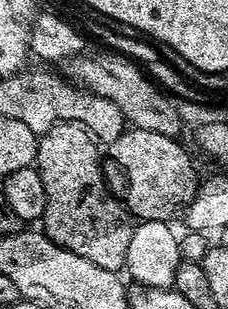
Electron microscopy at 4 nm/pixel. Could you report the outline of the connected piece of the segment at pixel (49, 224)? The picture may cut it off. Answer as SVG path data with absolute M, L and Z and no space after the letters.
M66 122L54 125L49 132L39 137L36 145L36 163L34 167L46 186L46 210L42 221L42 231L60 247L73 251L81 258L89 259L100 267L120 270L126 262L126 250L130 246L130 234L134 227L134 217L128 211L125 201L108 189L104 181L104 168L100 165L101 145L95 136L81 124Z

